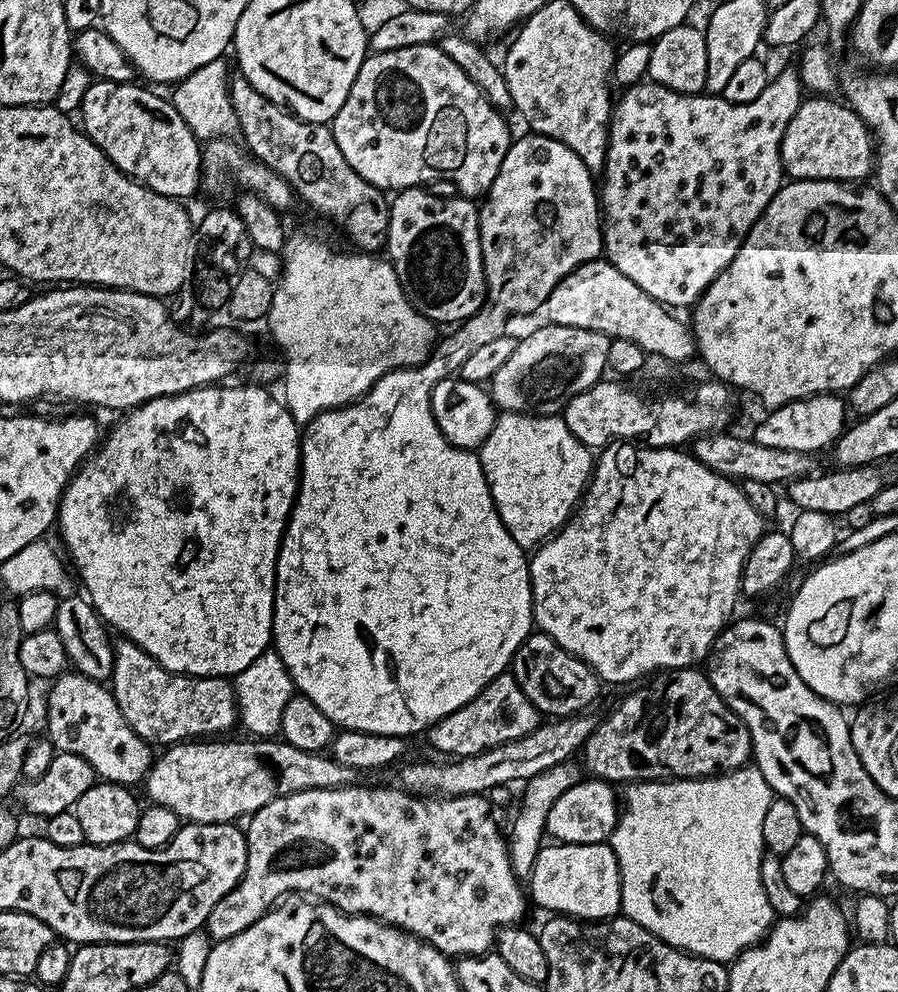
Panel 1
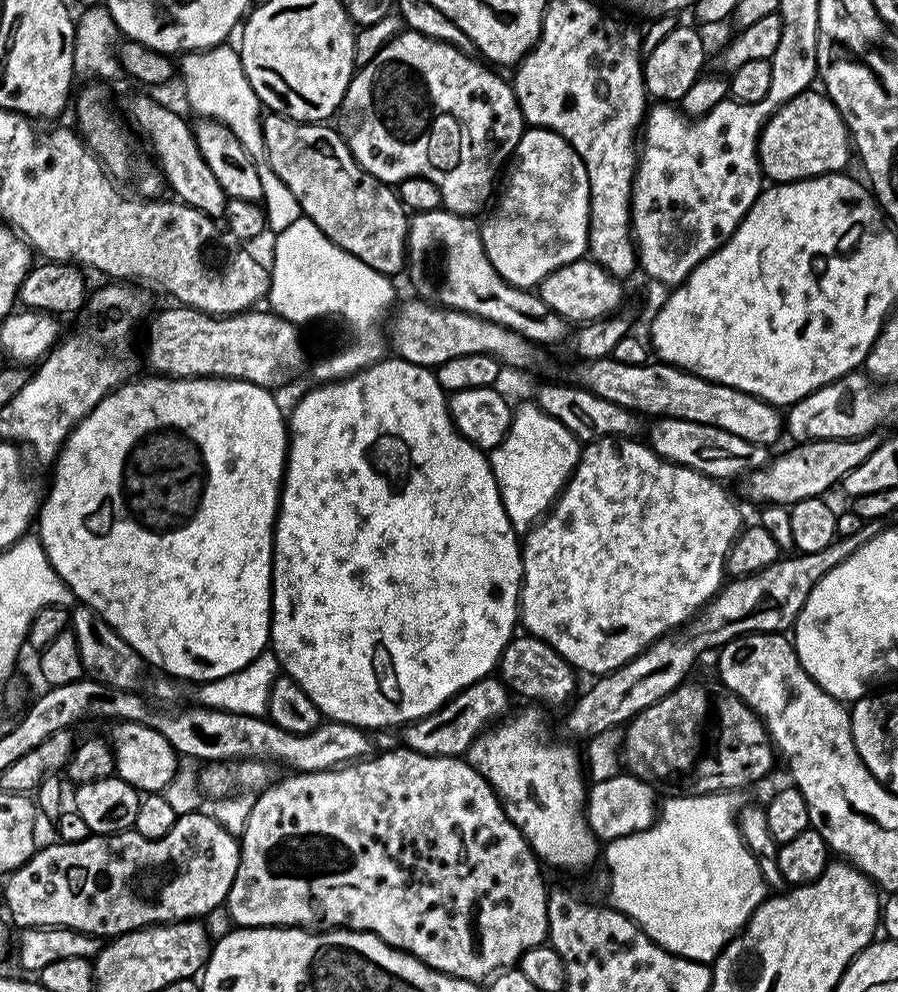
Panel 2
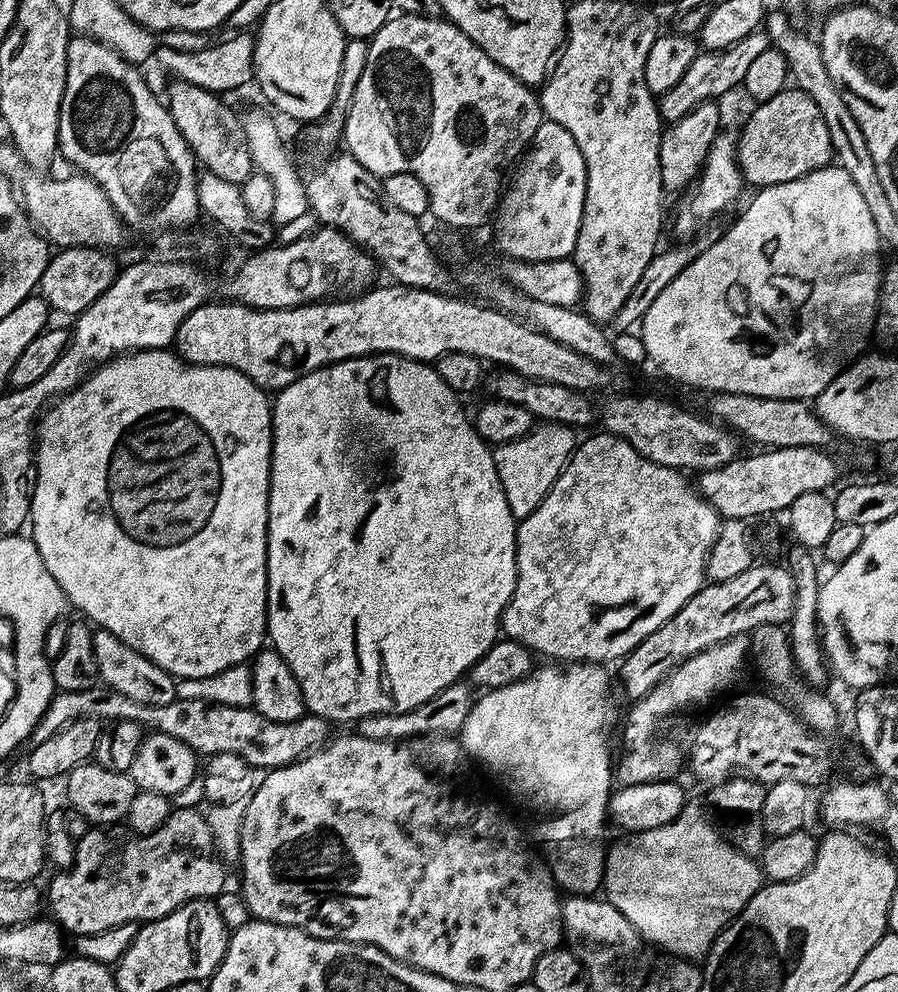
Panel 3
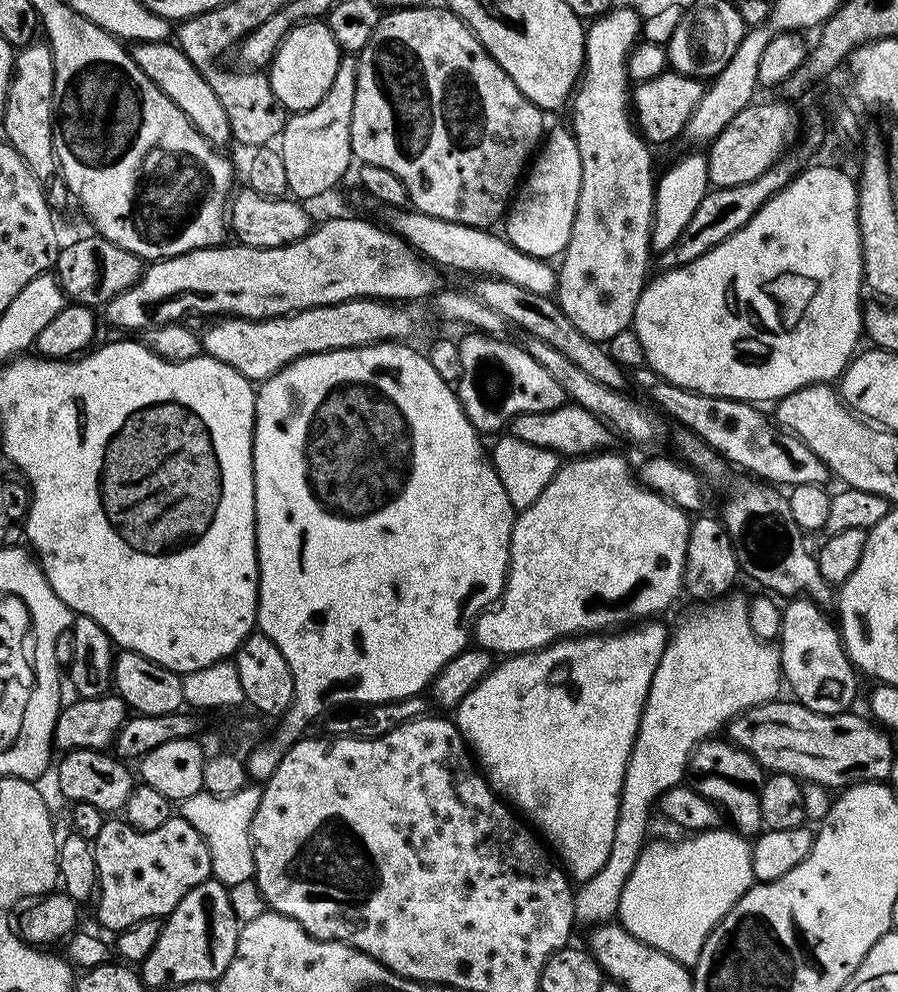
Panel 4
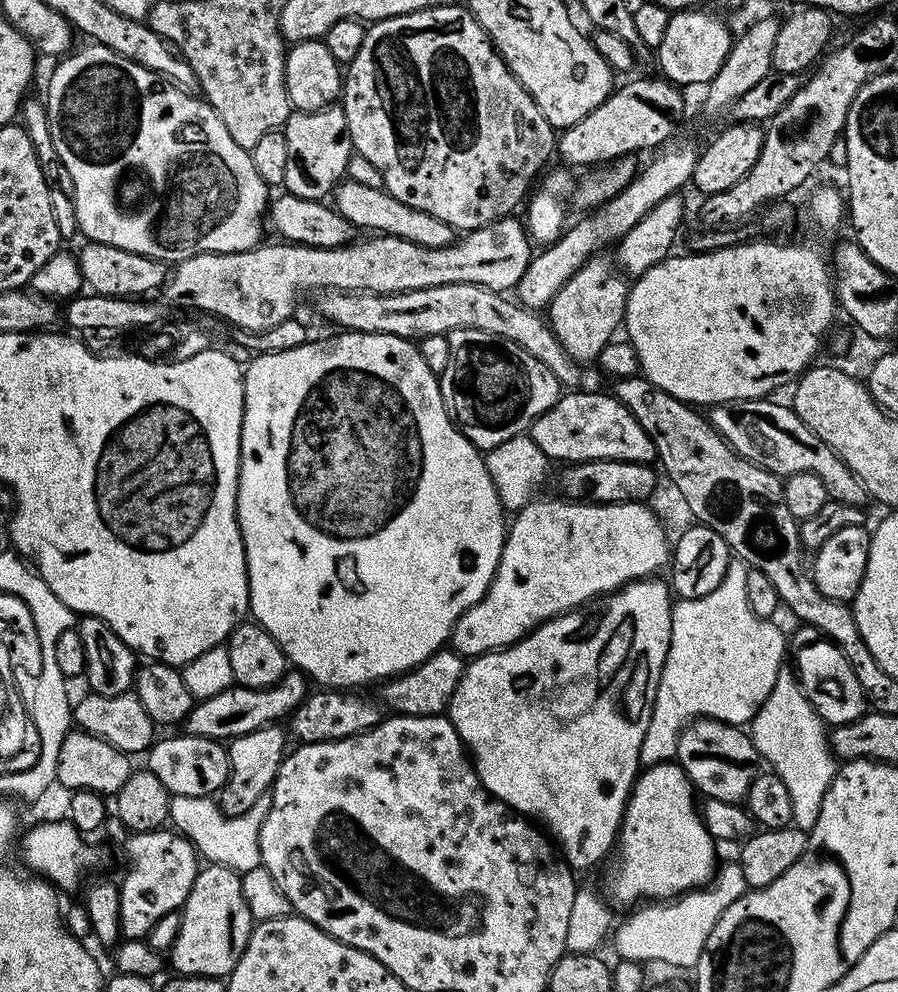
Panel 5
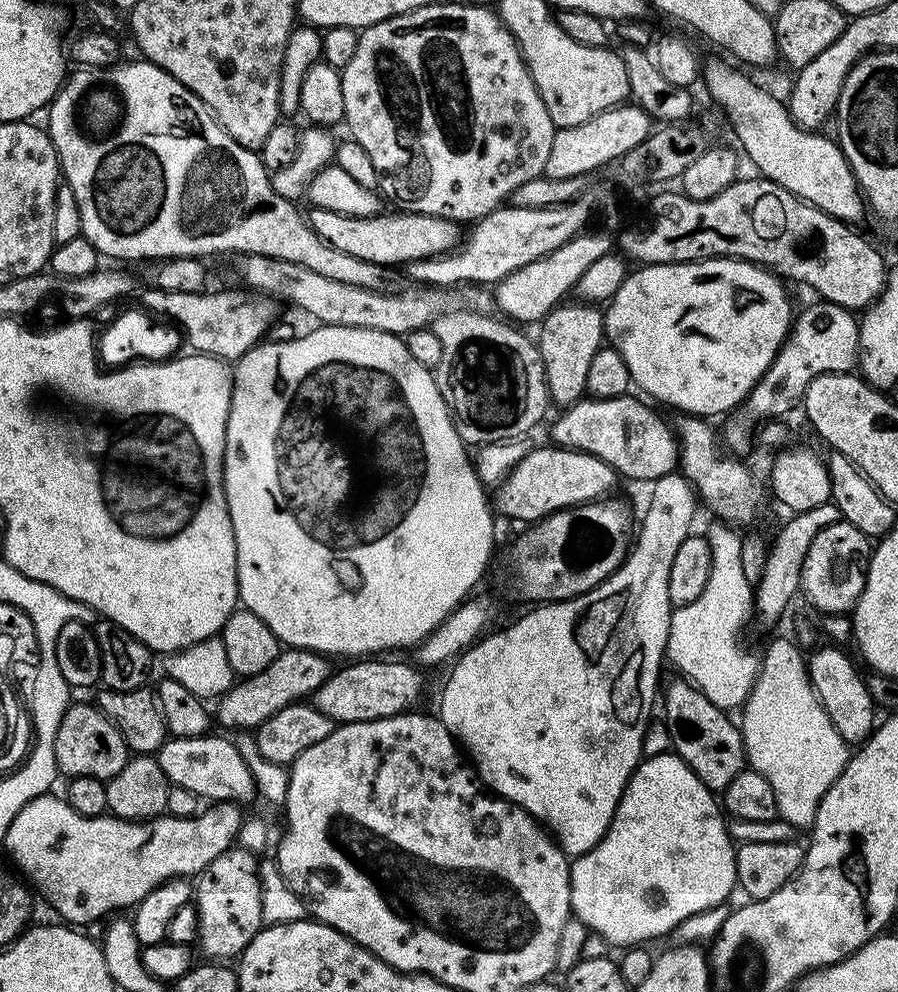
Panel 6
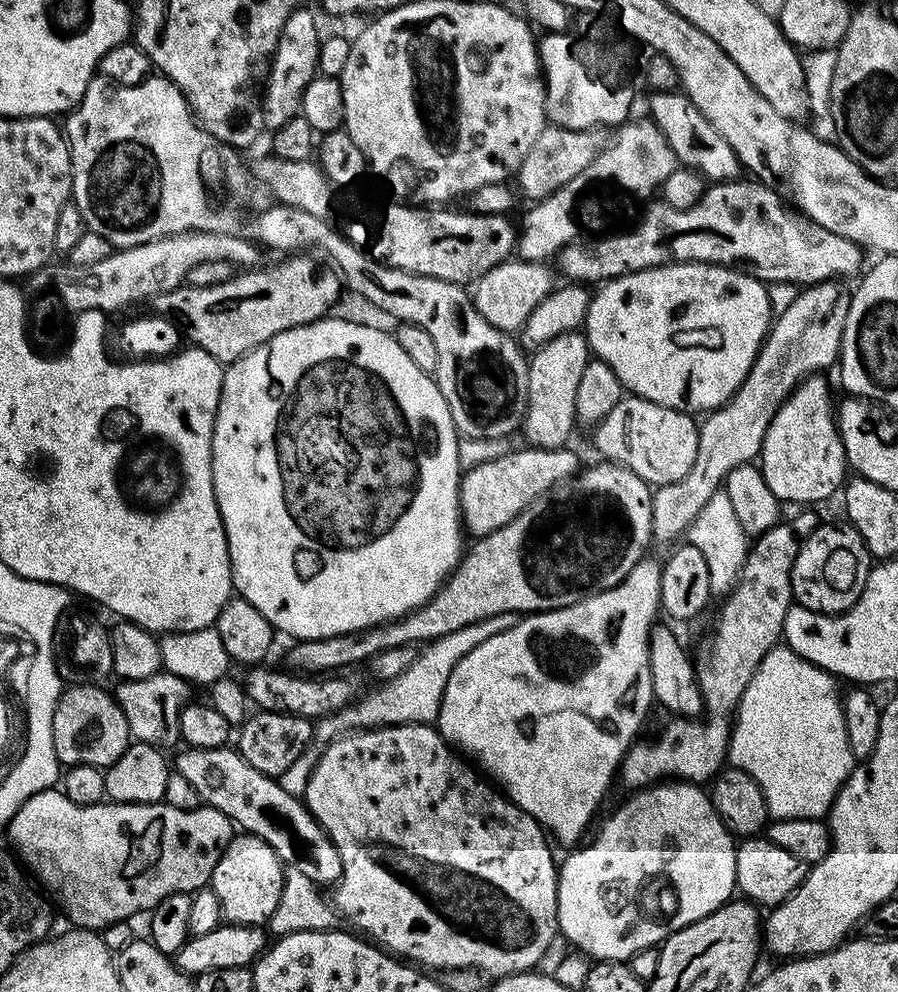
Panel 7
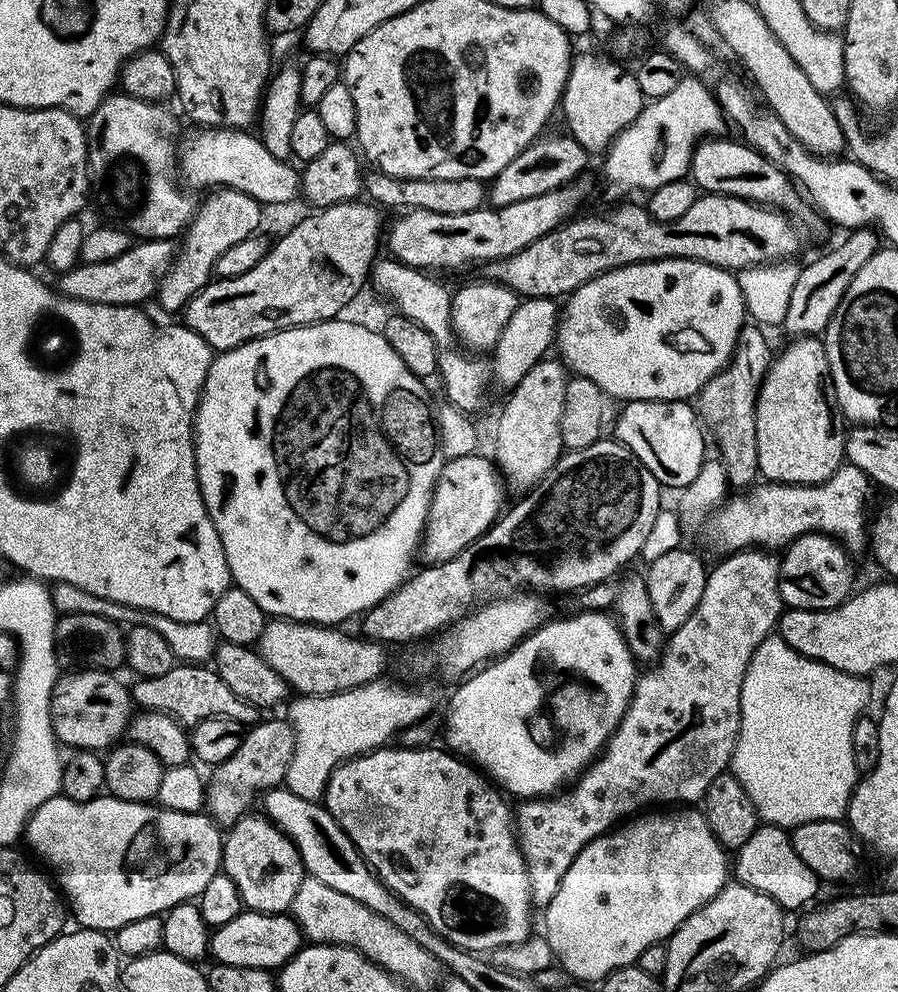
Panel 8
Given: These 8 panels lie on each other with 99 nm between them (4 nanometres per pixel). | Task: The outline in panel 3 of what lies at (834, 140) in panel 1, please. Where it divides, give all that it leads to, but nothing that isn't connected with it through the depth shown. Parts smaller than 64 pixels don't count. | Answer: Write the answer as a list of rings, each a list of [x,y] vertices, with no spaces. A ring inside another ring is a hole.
[[[785,87],[783,92],[756,104],[753,109],[744,129],[738,132],[736,142],[736,160],[745,185],[756,184],[757,189],[769,188],[802,178],[808,172],[833,163],[830,130],[826,130],[826,122],[822,122],[816,103],[801,88]]]

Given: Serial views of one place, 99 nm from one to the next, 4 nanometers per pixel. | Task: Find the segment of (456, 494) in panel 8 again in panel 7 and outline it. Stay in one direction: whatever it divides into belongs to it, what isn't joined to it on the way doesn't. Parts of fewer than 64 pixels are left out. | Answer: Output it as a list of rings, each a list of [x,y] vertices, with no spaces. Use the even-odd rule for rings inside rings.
[[[523,446],[510,450],[494,462],[482,462],[482,466],[467,469],[460,477],[460,514],[463,523],[473,532],[473,537],[489,536],[494,530],[506,526],[556,484],[576,475],[582,461],[571,452],[571,447],[534,448]]]

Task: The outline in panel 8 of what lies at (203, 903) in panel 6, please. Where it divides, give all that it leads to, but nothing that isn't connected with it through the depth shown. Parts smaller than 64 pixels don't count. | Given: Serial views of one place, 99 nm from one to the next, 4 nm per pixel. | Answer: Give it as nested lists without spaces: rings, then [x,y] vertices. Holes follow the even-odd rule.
[[[245,814],[227,829],[222,870],[238,886],[241,905],[250,912],[287,913],[306,873],[294,842],[263,814]]]

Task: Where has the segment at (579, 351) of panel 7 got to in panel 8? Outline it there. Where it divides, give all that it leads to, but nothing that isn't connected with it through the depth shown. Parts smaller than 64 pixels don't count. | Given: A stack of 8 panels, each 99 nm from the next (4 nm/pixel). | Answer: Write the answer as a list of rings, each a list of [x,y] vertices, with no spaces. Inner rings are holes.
[[[545,358],[507,393],[508,401],[496,424],[494,463],[507,487],[511,491],[513,488],[516,494],[523,494],[539,484],[565,451],[562,442],[562,402],[566,402],[569,379],[569,373],[559,359]]]

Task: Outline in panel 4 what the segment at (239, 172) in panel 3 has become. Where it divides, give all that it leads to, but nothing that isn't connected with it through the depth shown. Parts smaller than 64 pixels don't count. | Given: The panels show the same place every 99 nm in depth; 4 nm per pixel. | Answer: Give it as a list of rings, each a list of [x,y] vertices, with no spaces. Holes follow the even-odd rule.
[[[159,40],[158,42],[133,43],[130,51],[134,62],[190,118],[190,122],[195,126],[203,136],[206,137],[214,146],[224,146],[220,144],[229,143],[232,140],[232,131],[230,130],[230,118],[226,118],[226,110],[222,110],[222,102],[218,102],[218,94],[210,90],[210,82],[206,82],[204,72],[186,58],[186,54],[180,48],[179,44],[169,42],[168,40]]]

